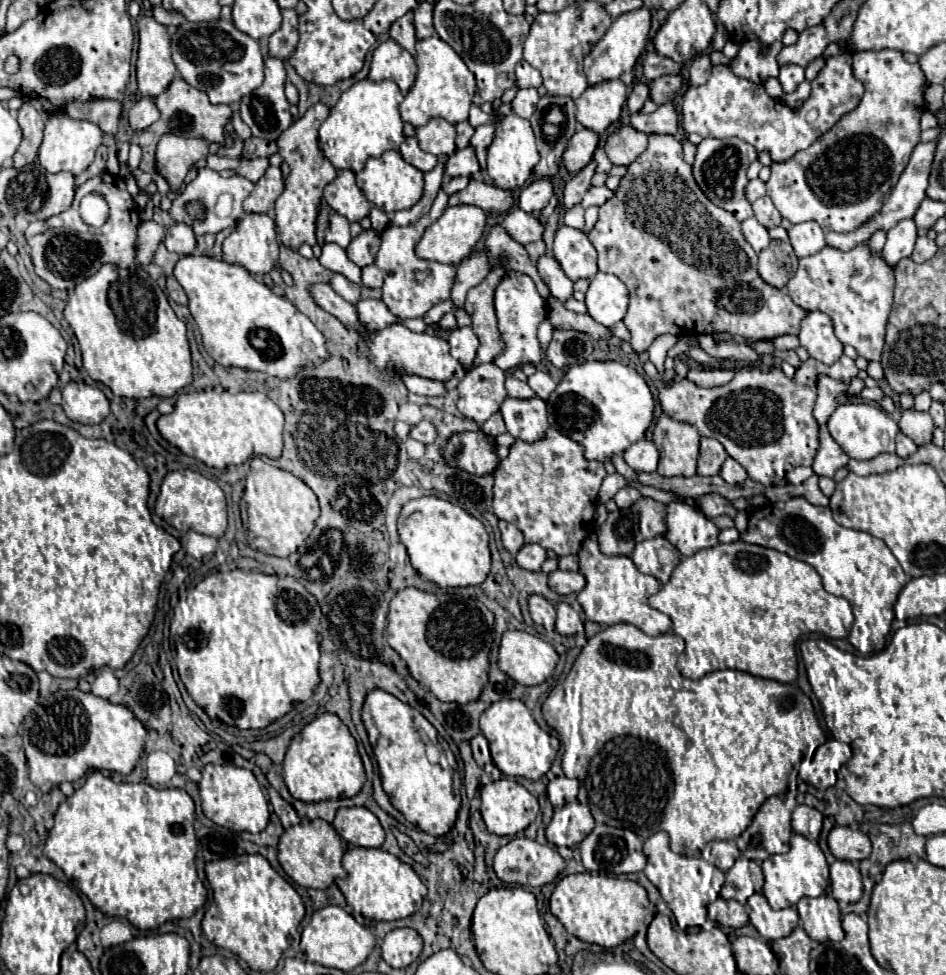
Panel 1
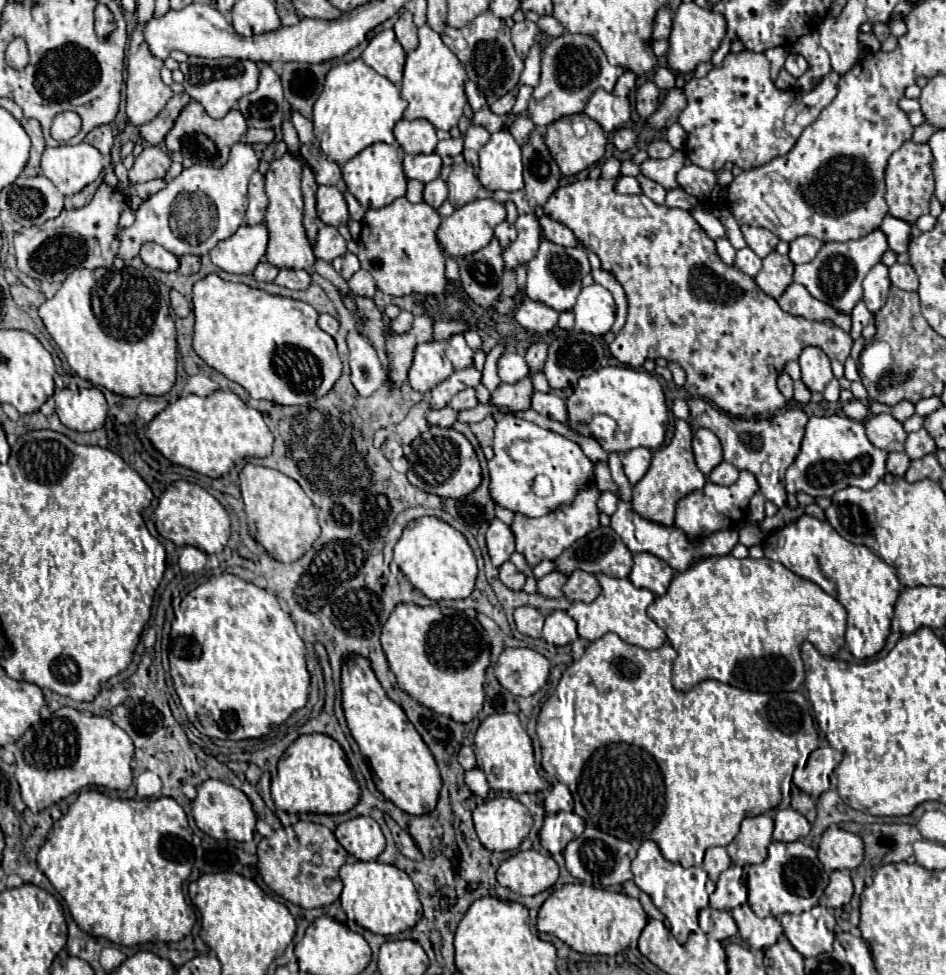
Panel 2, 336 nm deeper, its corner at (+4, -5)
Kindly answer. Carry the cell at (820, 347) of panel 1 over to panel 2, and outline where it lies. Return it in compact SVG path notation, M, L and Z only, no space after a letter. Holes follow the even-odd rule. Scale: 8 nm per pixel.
M804 347L798 363L802 369L802 381L810 391L824 391L828 381L834 377L830 359L820 347Z

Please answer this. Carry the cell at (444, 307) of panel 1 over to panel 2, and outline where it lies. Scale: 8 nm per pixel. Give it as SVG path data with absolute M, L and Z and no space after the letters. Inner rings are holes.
M402 311L400 317L396 317L396 319L390 321L390 331L394 331L394 333L406 333L406 331L412 329L412 321L414 321L414 315L408 313L408 311Z

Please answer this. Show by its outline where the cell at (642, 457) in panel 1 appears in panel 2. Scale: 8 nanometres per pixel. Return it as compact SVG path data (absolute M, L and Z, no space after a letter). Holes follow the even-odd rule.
M644 447L632 449L632 451L628 451L624 455L622 467L624 467L624 473L626 473L626 477L628 477L628 481L632 485L638 483L644 477L644 473L650 467L650 461L652 461L652 453L648 449L644 449Z

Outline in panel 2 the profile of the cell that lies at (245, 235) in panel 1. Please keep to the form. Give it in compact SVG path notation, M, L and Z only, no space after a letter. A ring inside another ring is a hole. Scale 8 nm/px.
M264 223L240 225L232 237L220 241L210 251L210 259L228 273L252 273L266 255L266 247L268 229Z

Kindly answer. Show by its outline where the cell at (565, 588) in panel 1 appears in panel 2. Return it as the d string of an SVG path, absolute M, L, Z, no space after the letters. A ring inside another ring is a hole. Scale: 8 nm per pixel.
M574 571L566 585L562 587L564 595L568 601L584 601L584 603L592 603L598 595L600 595L600 583L596 581L596 577L592 573L586 571Z

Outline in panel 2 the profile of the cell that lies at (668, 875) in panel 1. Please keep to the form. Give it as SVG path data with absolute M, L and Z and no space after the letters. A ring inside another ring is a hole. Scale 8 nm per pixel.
M644 841L638 849L636 859L632 861L632 873L634 883L650 895L652 903L666 915L670 921L672 935L684 945L688 935L692 931L698 931L698 911L708 907L709 894L706 891L706 884L714 884L708 877L708 873L702 867L688 867L684 869L680 863L670 863L662 857L660 849L652 841Z

